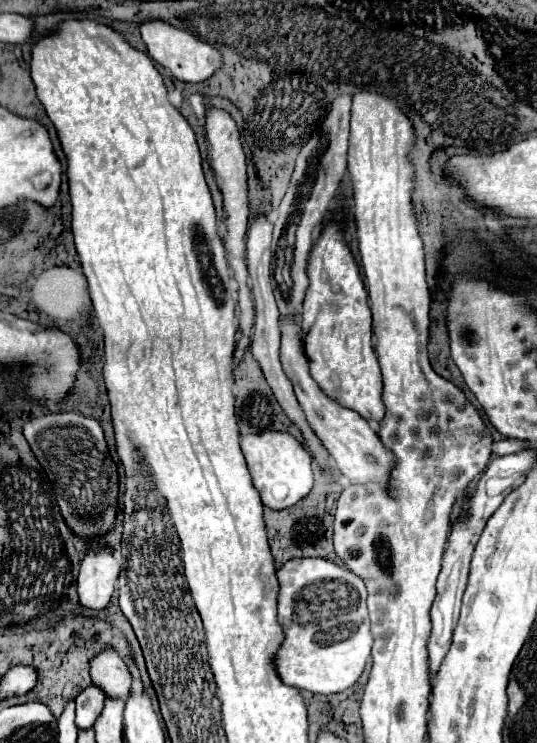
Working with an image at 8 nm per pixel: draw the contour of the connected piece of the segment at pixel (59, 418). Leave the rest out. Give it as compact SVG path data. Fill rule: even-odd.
M75 412L43 414L25 422L23 436L51 480L67 528L79 538L99 538L111 532L117 522L119 474L117 464L109 456L101 424Z

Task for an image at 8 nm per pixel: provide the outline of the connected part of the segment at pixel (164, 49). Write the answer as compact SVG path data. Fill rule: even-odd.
M147 20L139 24L139 30L143 42L147 44L147 54L181 82L203 82L221 68L221 54L211 44L195 38L183 28L171 26L165 20Z

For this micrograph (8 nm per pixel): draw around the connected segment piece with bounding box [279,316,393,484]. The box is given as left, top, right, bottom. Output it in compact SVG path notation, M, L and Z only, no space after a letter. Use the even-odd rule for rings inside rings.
M281 316L279 320L281 320L279 356L281 356L283 372L293 384L293 392L297 396L301 410L305 412L307 424L311 424L313 432L321 440L321 444L327 448L327 452L335 460L337 470L341 474L345 474L351 484L365 484L365 482L373 482L373 480L381 482L381 484L389 482L389 470L393 466L393 454L379 442L373 426L367 420L363 420L355 410L343 408L341 404L335 404L335 400L331 400L325 392L321 392L319 384L311 378L309 360L303 354L303 346L301 346L301 334L299 334L299 326L297 326L297 318L295 316ZM369 454L377 460L375 464L367 460Z

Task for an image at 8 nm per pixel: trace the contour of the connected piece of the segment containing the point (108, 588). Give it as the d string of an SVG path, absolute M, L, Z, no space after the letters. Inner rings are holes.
M97 548L81 562L77 576L79 604L89 610L103 610L109 606L119 576L119 564L109 548Z

